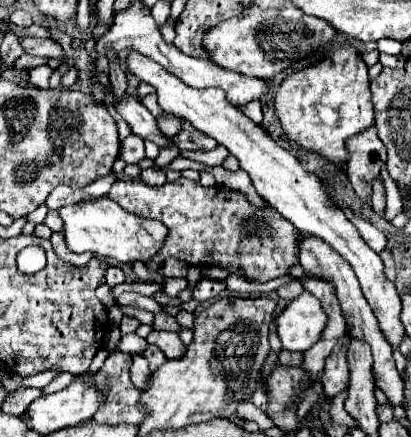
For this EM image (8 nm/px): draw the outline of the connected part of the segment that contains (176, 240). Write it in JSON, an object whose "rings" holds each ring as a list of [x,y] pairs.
{"rings":[[[117,179],[107,193],[125,211],[147,219],[159,219],[169,229],[169,243],[161,247],[145,267],[157,271],[165,259],[175,257],[187,265],[213,265],[227,269],[229,273],[245,271],[245,277],[253,283],[267,283],[275,277],[287,275],[287,271],[299,263],[299,231],[283,215],[269,205],[255,207],[247,201],[245,193],[213,185],[203,187],[197,181],[181,179],[181,183],[165,183],[161,187],[149,187],[143,181]]]}

